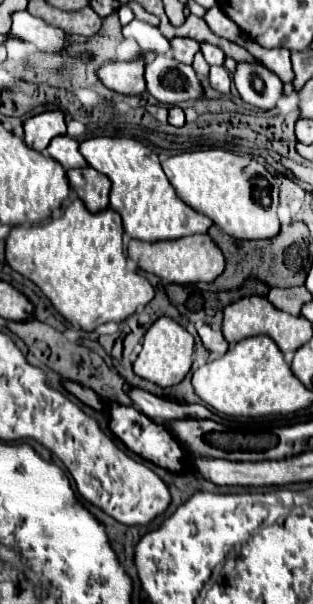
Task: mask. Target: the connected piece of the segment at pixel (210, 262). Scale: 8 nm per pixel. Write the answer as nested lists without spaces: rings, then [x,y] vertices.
[[[194,234],[178,240],[166,242],[140,242],[130,240],[128,256],[146,272],[156,274],[158,278],[174,284],[196,284],[196,282],[214,282],[224,272],[224,256],[220,248],[208,234]]]

